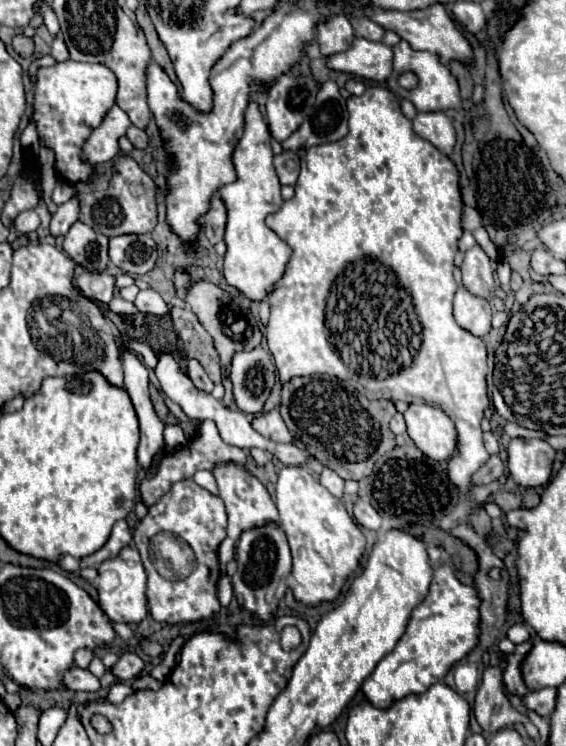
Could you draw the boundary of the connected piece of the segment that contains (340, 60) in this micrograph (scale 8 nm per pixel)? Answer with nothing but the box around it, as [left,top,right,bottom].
[326,38,392,82]

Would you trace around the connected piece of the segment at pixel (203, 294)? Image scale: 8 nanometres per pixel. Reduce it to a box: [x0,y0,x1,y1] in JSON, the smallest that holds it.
[186,280,262,370]

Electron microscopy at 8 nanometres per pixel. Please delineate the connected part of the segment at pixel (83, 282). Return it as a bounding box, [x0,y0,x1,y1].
[76,272,116,304]

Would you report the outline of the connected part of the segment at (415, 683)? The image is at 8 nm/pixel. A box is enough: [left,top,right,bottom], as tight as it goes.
[362,562,480,708]

